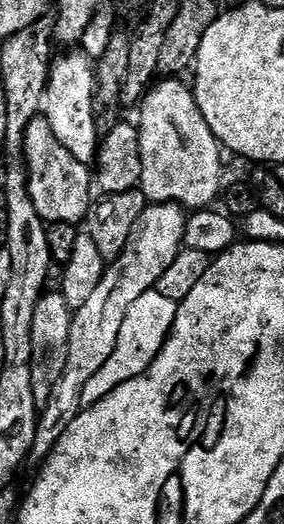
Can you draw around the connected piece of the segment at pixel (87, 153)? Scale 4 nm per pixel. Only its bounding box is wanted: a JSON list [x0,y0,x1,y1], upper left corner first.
[42,55,98,164]

